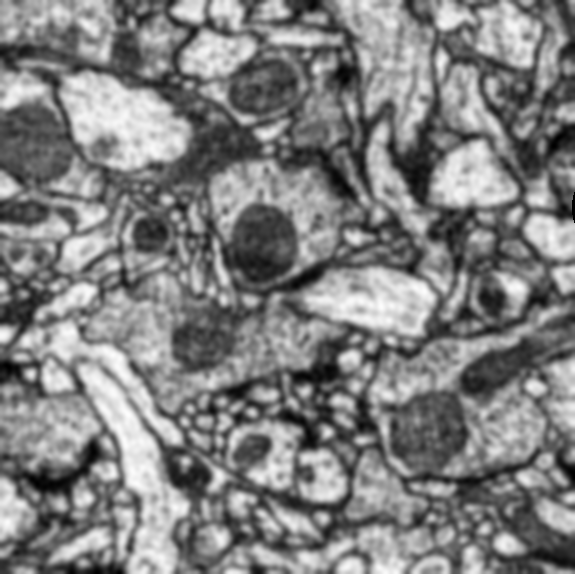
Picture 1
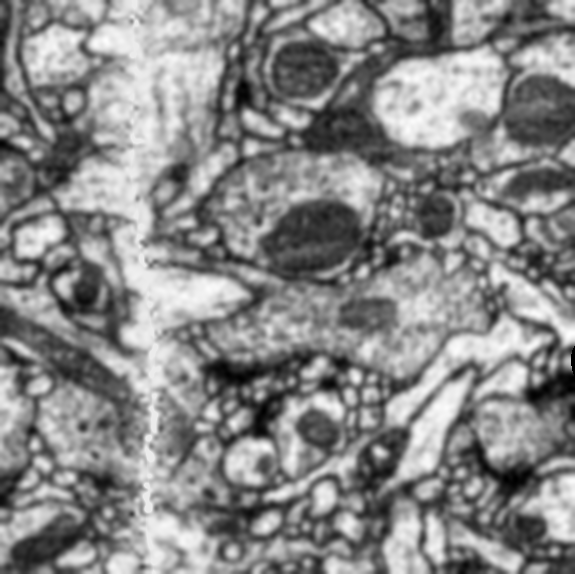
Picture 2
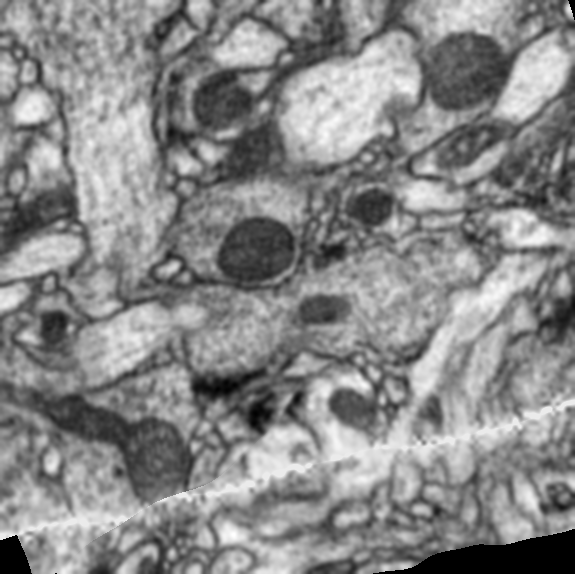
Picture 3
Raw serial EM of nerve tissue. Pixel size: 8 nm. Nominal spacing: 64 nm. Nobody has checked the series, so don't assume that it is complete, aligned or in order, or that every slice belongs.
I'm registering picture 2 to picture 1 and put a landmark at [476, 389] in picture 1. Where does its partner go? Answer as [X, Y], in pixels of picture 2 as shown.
[102, 389]

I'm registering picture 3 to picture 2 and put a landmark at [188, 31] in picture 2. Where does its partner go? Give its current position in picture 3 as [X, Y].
[109, 97]

